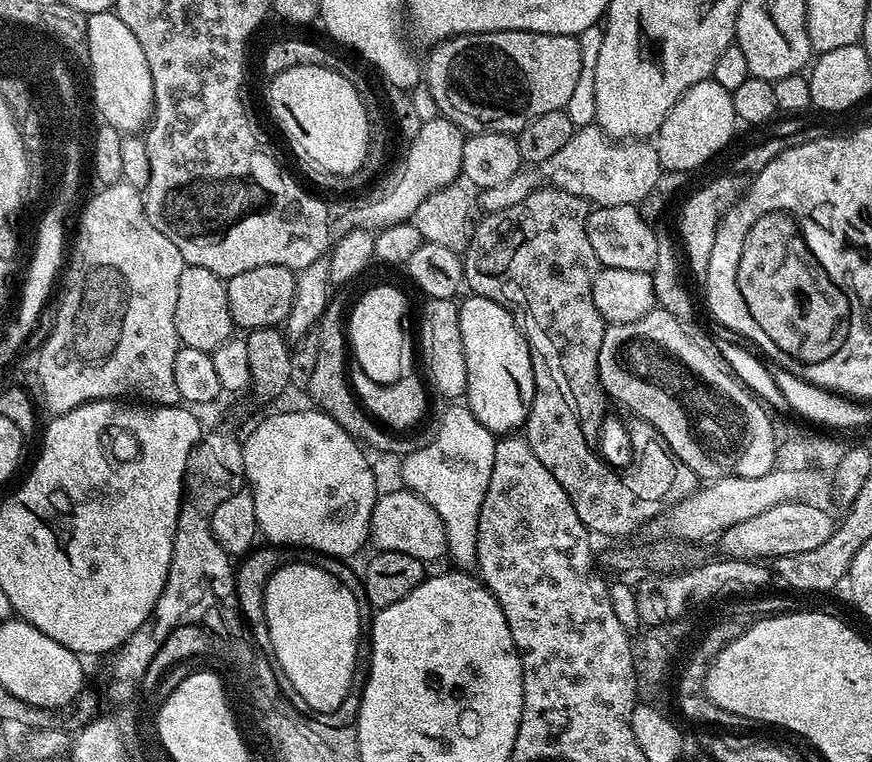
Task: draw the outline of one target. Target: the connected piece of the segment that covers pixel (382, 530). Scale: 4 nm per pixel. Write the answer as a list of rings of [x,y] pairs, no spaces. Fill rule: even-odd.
[[[409,490],[402,492],[388,492],[377,495],[374,514],[370,518],[368,535],[371,543],[382,552],[397,552],[410,554],[410,558],[418,558],[425,562],[445,559],[447,553],[446,527],[442,518],[417,493]]]

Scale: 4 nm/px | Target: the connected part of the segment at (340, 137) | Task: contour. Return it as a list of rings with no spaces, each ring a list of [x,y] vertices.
[[[290,66],[277,72],[268,83],[268,112],[284,131],[288,144],[300,156],[313,160],[321,173],[352,175],[366,161],[368,145],[373,140],[372,127],[368,124],[367,108],[360,91],[342,74],[326,66]]]

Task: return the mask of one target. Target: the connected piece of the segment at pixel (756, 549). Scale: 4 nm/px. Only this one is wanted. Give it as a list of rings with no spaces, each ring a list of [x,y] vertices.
[[[787,500],[762,510],[762,514],[754,514],[754,518],[746,518],[746,522],[730,526],[725,532],[720,533],[718,543],[724,547],[725,557],[760,562],[765,558],[800,554],[806,550],[817,549],[822,542],[830,538],[833,529],[834,521],[832,522],[832,516],[824,506]]]

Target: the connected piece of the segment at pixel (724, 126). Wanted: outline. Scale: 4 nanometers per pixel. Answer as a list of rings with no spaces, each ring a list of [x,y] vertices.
[[[711,78],[690,86],[683,98],[672,107],[670,114],[666,114],[663,129],[657,132],[654,137],[654,147],[660,159],[661,169],[665,172],[688,174],[691,173],[691,168],[702,167],[711,156],[718,155],[731,142],[732,135],[736,132],[736,126],[738,127],[738,119],[731,92],[722,90],[722,86],[718,86],[718,82],[714,82]]]

